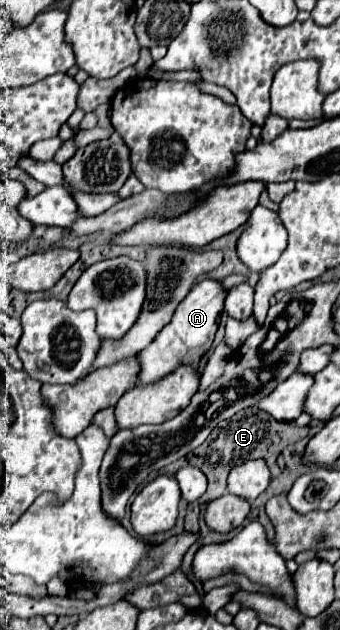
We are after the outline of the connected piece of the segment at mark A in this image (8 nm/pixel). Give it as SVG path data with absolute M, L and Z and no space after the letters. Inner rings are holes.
M202 280L188 292L188 296L178 304L172 320L158 332L158 336L144 350L136 354L136 362L140 366L136 376L136 386L154 384L182 364L200 362L200 358L210 350L214 342L214 334L218 330L220 314L224 308L224 296L226 290L220 286L220 282L214 280Z

